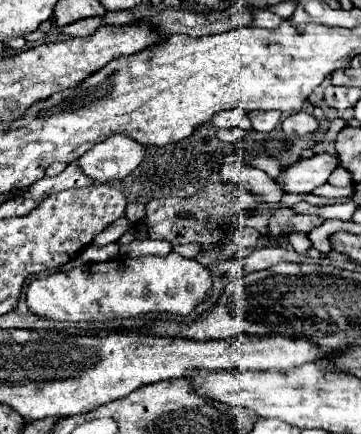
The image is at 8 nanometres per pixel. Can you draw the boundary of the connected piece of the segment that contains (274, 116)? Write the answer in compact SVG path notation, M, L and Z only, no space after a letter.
M258 110L258 112L250 112L248 116L250 116L250 122L252 122L252 130L266 134L266 132L272 132L278 126L282 112L276 112L276 110L260 112Z

